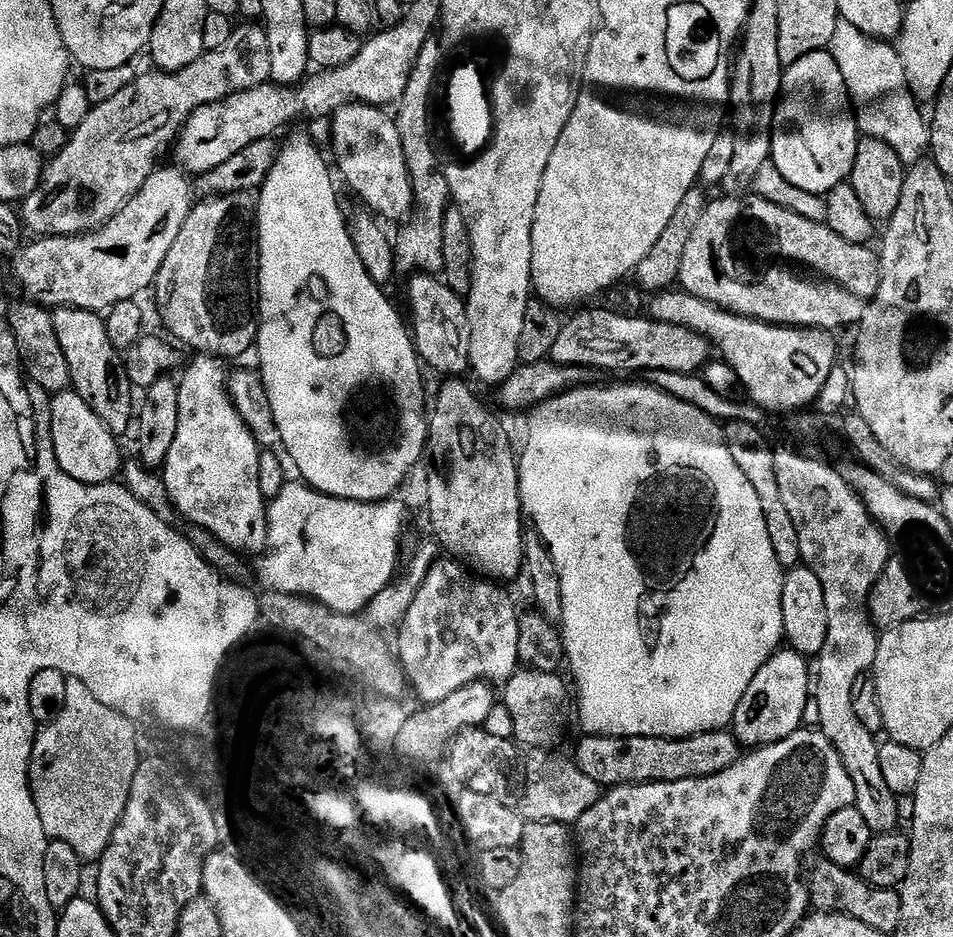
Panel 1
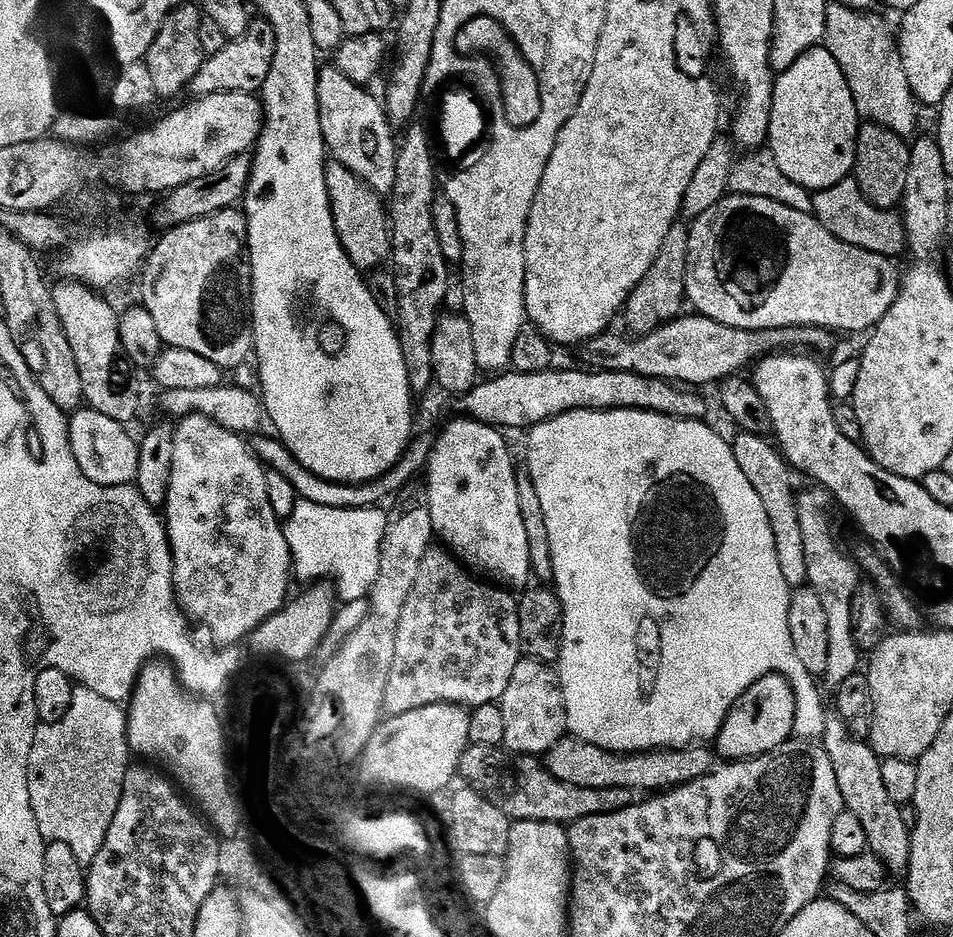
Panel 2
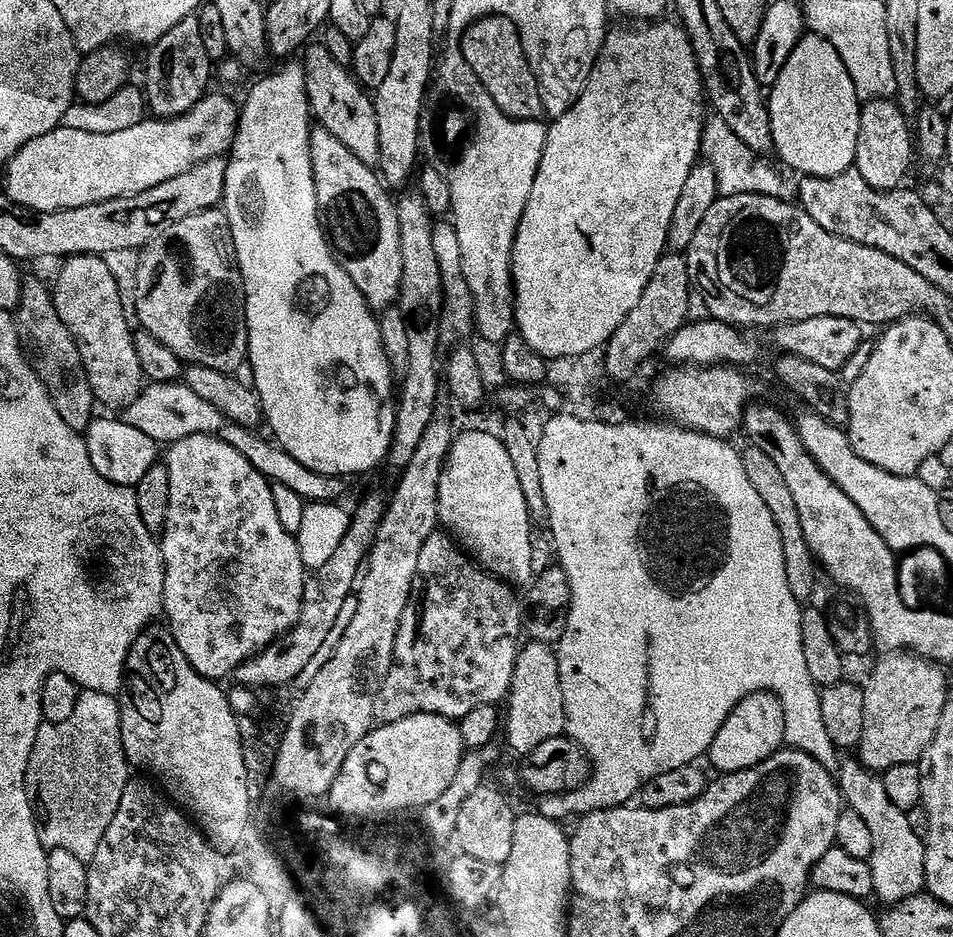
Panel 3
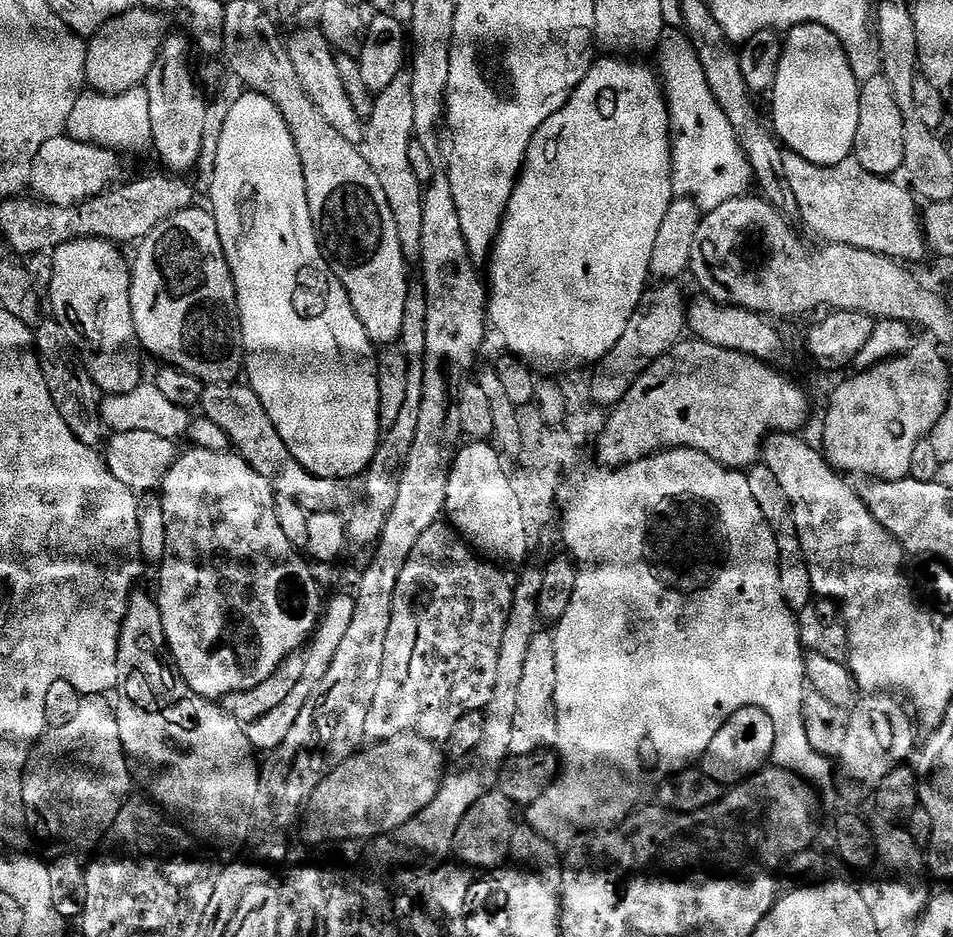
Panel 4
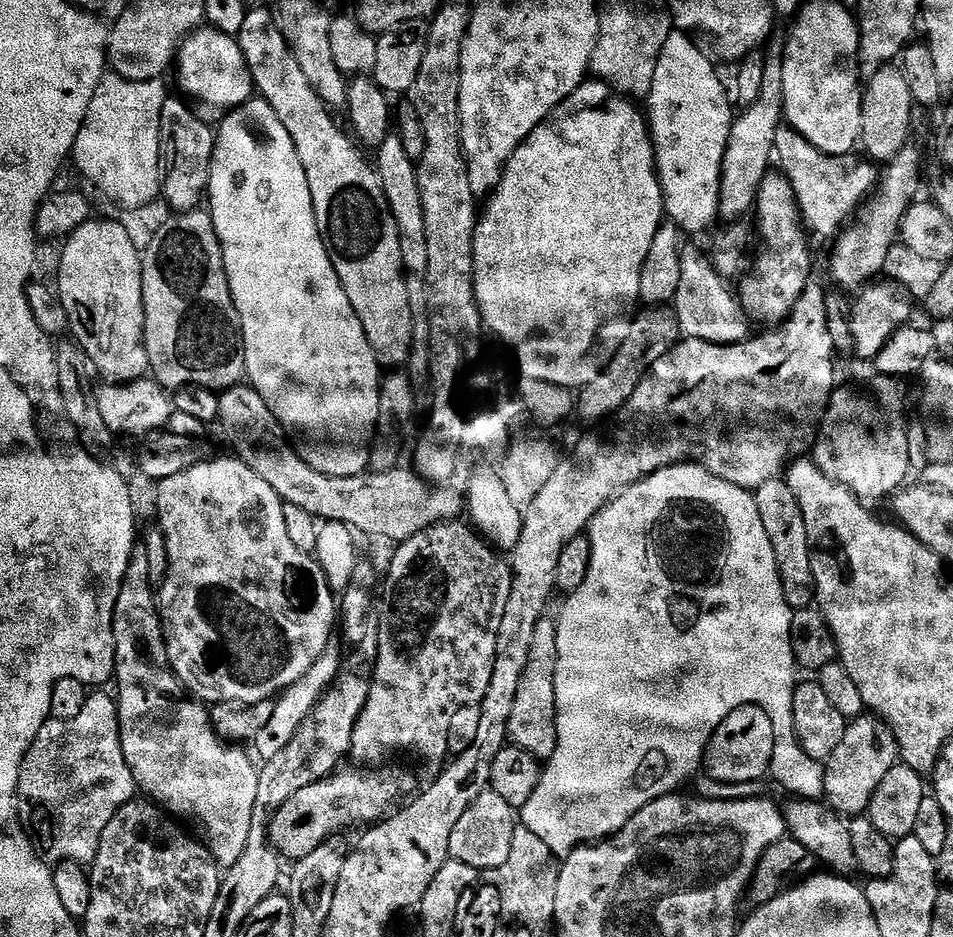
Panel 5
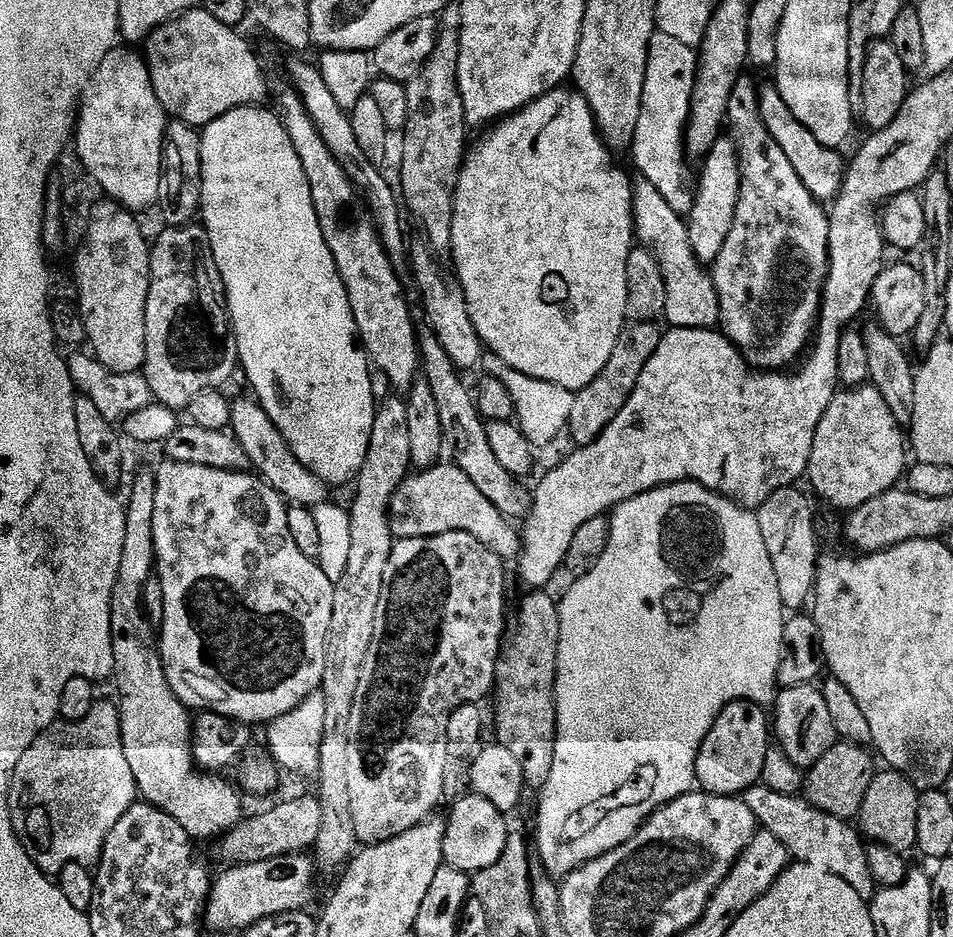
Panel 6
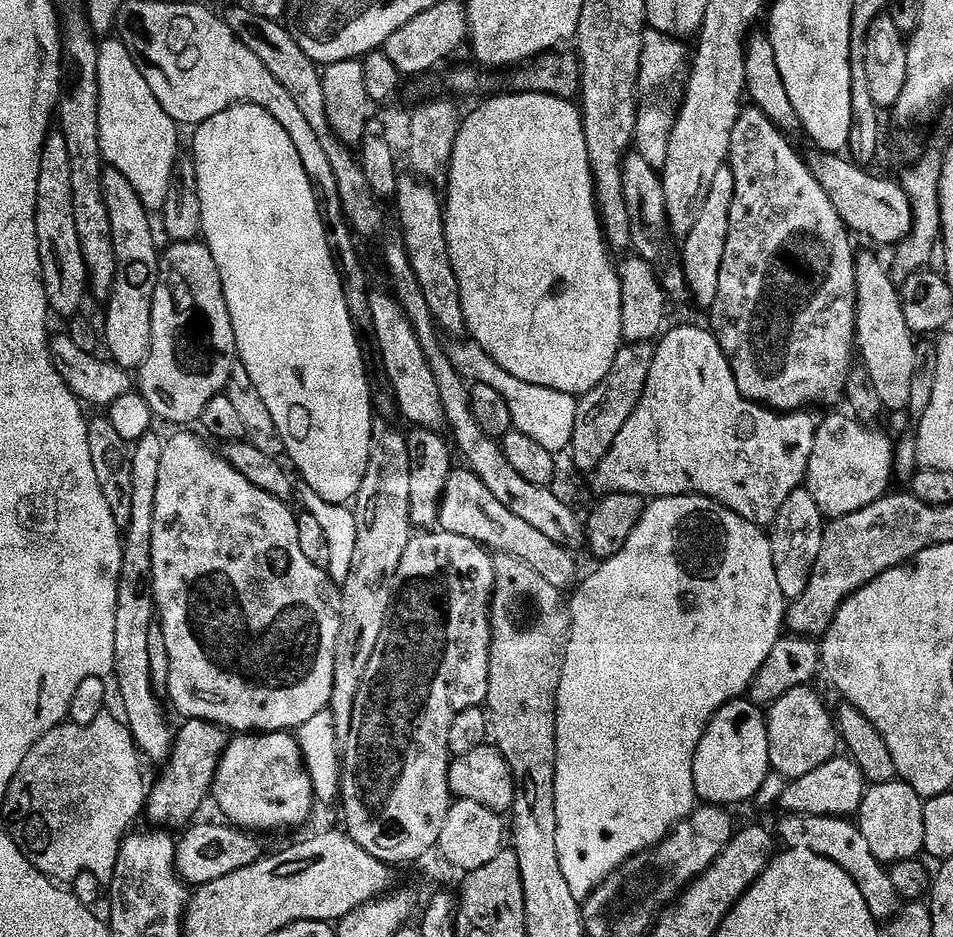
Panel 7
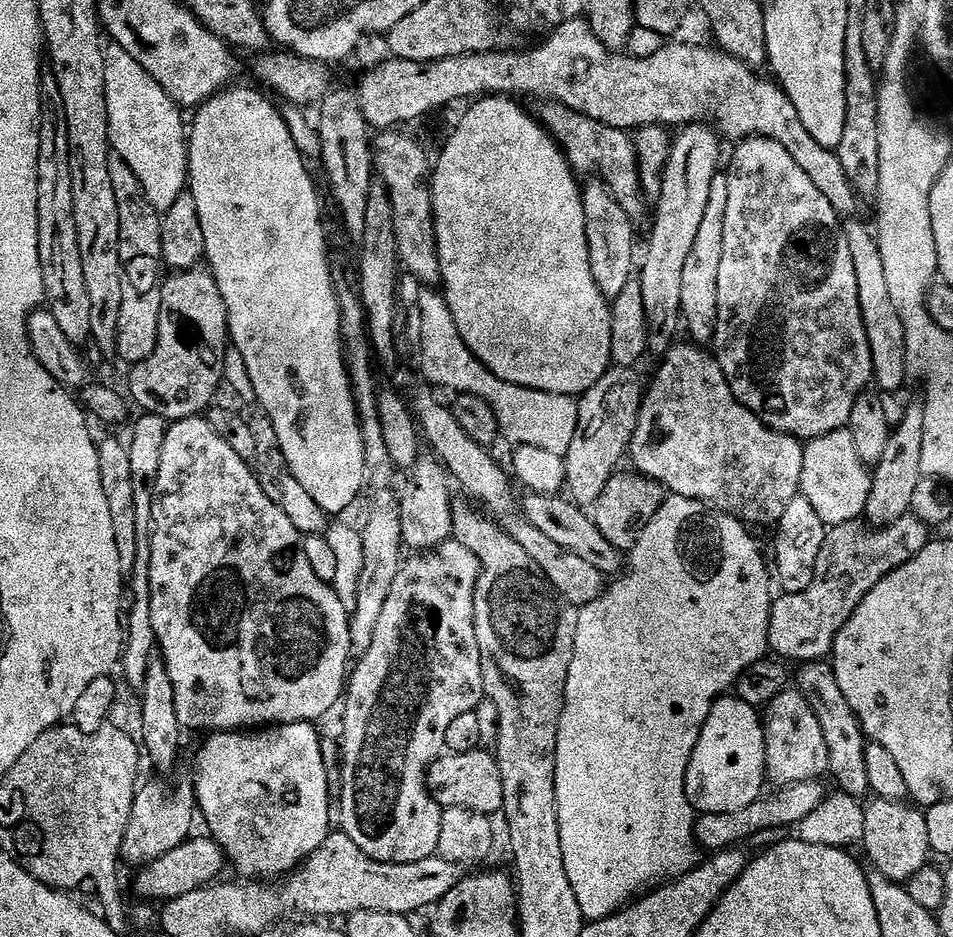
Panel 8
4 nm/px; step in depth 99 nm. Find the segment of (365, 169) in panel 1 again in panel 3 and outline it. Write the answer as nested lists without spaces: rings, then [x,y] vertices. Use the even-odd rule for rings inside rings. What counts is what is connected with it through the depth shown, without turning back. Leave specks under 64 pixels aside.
[[[313,43],[303,56],[308,106],[312,110],[315,123],[321,128],[330,130],[330,134],[334,134],[334,138],[338,138],[342,146],[347,146],[353,154],[362,158],[362,162],[373,166],[379,165],[378,118],[373,97],[365,91],[349,69],[338,66],[338,62],[334,62],[330,50],[326,50],[323,43]]]

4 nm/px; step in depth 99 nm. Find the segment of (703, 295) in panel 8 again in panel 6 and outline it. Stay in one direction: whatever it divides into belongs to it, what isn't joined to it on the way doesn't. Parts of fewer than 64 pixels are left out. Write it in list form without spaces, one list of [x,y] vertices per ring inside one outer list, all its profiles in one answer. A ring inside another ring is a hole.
[[[731,138],[716,140],[712,149],[703,157],[702,163],[700,184],[698,180],[692,210],[686,217],[686,223],[694,254],[701,264],[711,266],[718,254],[722,254],[722,246],[726,246],[726,234],[730,234],[730,226],[734,226],[734,210],[738,206],[740,193],[740,155],[736,141]]]

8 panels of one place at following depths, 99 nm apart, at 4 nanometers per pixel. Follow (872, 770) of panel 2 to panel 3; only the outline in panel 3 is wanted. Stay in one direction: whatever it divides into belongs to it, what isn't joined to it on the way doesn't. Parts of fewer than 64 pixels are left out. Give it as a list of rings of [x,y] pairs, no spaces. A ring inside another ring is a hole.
[[[845,759],[838,769],[838,783],[843,803],[854,810],[854,814],[859,814],[866,827],[870,830],[870,835],[874,841],[874,850],[868,859],[870,874],[873,878],[872,890],[875,899],[881,900],[881,905],[891,906],[900,904],[906,898],[914,898],[925,891],[924,883],[926,882],[926,850],[924,841],[915,835],[909,827],[909,821],[906,812],[903,812],[890,798],[886,795],[884,781],[877,773],[870,771],[860,763],[859,759]]]

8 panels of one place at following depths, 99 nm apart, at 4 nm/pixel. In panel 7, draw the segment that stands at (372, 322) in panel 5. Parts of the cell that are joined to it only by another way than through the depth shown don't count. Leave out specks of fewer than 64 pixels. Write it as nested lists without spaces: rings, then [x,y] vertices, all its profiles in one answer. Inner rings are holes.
[[[373,291],[370,298],[370,310],[374,318],[372,336],[380,347],[380,358],[384,362],[384,372],[388,375],[387,383],[396,392],[399,415],[404,415],[409,420],[409,425],[439,429],[445,423],[444,403],[442,398],[438,398],[434,370],[430,370],[430,362],[426,362],[426,354],[422,354],[418,334],[408,321],[407,314],[400,309],[395,296],[384,292]]]

